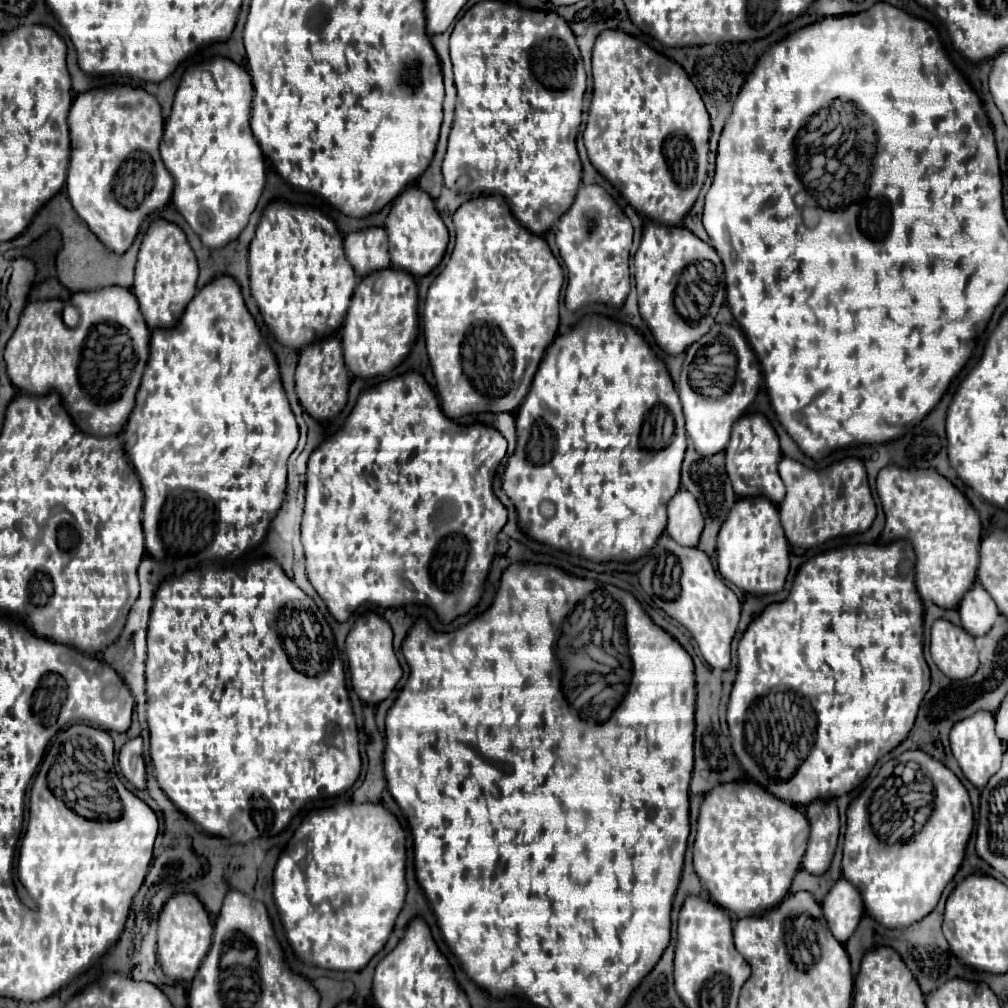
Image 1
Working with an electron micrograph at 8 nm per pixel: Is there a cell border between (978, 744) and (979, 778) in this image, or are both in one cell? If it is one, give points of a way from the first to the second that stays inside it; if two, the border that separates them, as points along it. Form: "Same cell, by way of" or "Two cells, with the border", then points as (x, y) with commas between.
Same cell, by way of (977, 756)

